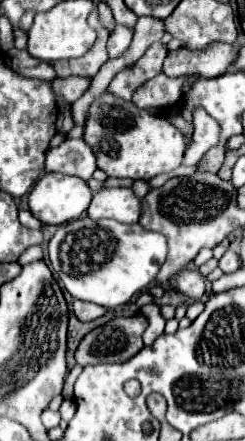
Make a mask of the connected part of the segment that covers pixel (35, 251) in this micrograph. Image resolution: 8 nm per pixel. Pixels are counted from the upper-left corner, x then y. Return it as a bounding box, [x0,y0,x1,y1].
[19,247,43,265]

